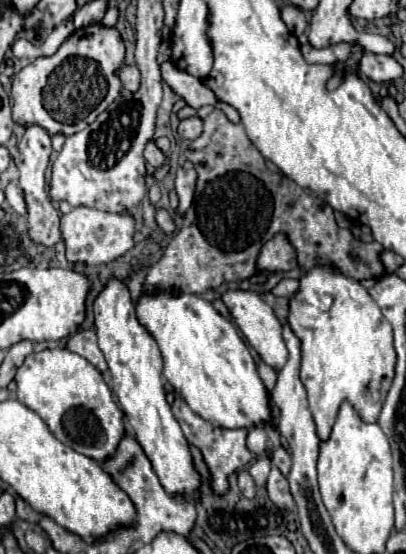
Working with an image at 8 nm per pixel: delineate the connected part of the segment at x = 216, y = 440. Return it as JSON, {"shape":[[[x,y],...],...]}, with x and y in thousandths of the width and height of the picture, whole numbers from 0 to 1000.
{"shape":[[[446,715],[431,718],[421,740],[426,740],[431,758],[446,765],[446,776],[451,776],[451,783],[456,783],[461,798],[475,801],[475,805],[485,805],[485,809],[495,812],[500,830],[505,830],[505,838],[510,838],[510,845],[515,845],[515,856],[520,856],[520,884],[525,884],[534,895],[559,892],[569,856],[584,852],[584,848],[594,848],[594,845],[603,845],[603,841],[623,830],[623,819],[618,819],[618,816],[608,812],[608,805],[603,805],[608,773],[559,776],[559,773],[525,769],[520,762],[500,758],[490,747],[480,747],[480,744],[461,733],[461,726],[456,726]]]}

